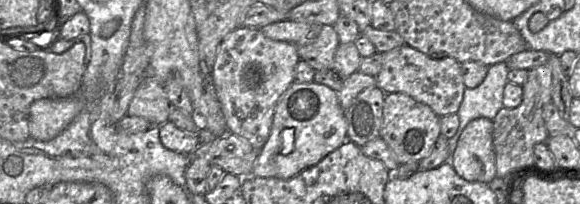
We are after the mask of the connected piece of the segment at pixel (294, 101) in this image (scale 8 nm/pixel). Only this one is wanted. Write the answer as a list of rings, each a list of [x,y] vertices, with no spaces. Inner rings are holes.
[[[314,81],[293,82],[277,102],[270,136],[259,150],[251,175],[290,179],[316,165],[340,147],[347,137],[346,111],[339,104],[337,92]],[[286,128],[294,131],[295,145],[287,155],[281,153],[282,133]]]

